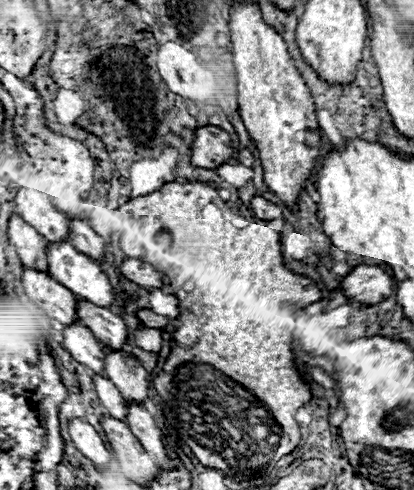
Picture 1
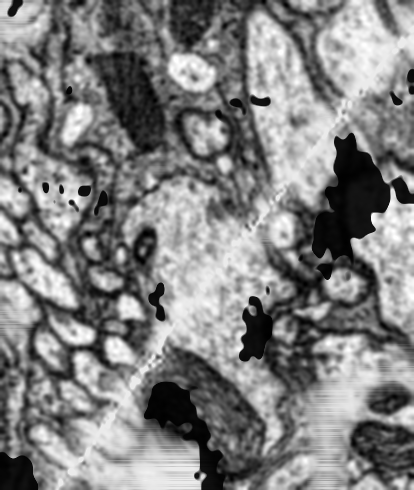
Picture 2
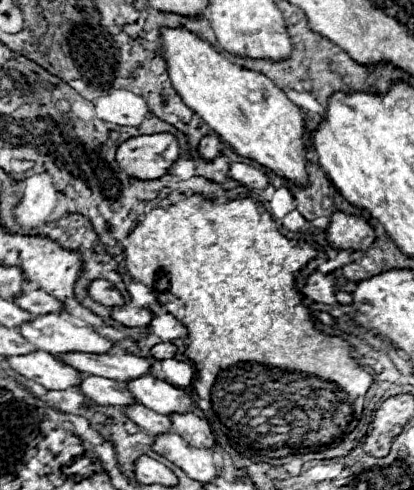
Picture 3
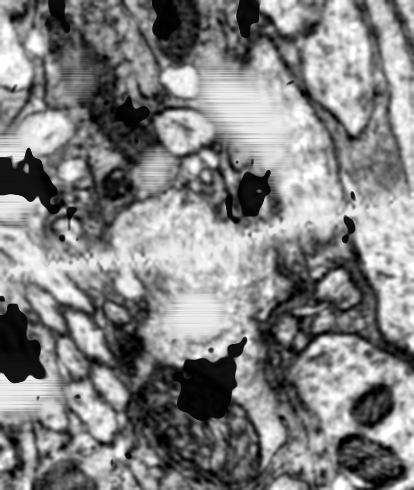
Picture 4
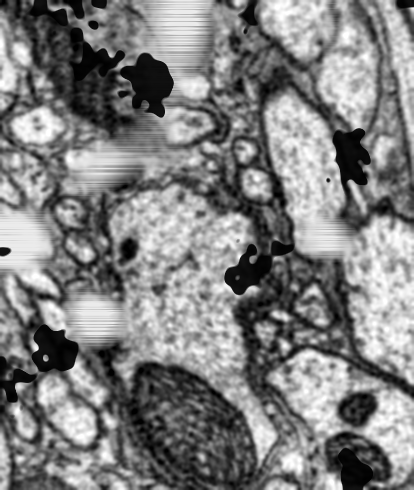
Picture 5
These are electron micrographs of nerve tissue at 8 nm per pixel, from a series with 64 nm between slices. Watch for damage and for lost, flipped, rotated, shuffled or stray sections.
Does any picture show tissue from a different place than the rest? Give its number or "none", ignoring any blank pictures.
none

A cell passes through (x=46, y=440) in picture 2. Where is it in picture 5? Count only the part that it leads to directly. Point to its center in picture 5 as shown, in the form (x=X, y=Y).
(x=24, y=422)

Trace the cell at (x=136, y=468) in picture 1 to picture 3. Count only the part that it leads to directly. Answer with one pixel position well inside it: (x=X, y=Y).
(x=202, y=466)

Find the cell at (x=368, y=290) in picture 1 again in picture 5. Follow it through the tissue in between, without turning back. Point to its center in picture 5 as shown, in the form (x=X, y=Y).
(x=313, y=307)

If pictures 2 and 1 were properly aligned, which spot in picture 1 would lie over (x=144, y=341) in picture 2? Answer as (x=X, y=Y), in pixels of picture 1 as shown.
(x=167, y=332)

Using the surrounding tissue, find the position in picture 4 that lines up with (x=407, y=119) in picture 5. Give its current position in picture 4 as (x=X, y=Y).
(x=398, y=128)

